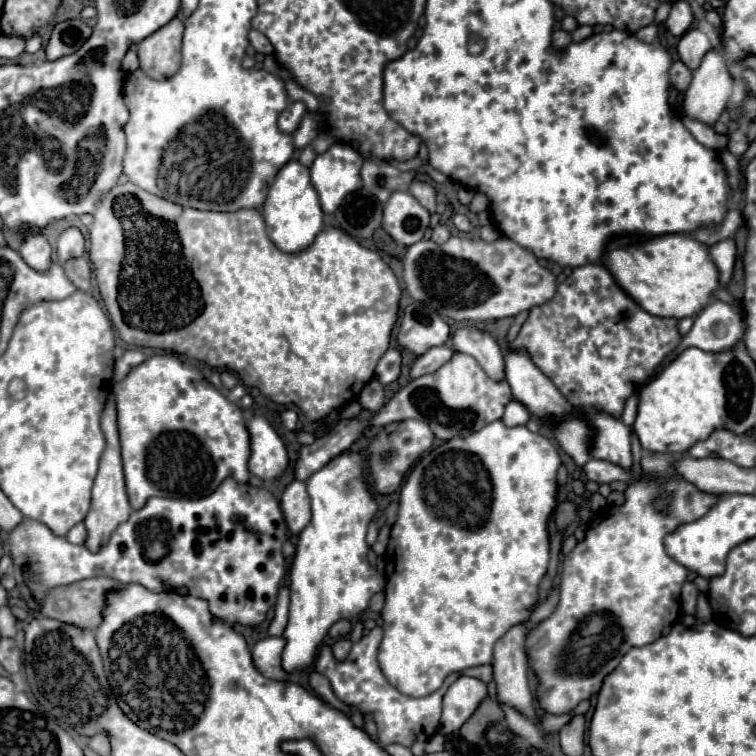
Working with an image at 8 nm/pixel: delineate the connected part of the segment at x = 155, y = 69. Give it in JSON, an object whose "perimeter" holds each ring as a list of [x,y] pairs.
{"perimeter":[[[172,19],[156,33],[138,43],[140,69],[152,79],[172,77],[180,67],[180,43],[184,25],[180,19]]]}

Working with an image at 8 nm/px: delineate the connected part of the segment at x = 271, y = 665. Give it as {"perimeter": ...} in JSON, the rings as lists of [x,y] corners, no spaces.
{"perimeter":[[[266,637],[252,647],[254,665],[258,667],[258,671],[264,677],[270,677],[274,681],[284,681],[284,679],[290,677],[282,669],[282,649],[284,649],[284,645],[286,645],[284,637]]]}

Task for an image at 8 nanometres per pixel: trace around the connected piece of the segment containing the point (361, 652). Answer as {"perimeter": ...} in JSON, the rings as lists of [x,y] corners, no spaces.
{"perimeter":[[[374,627],[366,637],[362,637],[358,643],[352,645],[348,657],[344,661],[338,661],[332,655],[330,645],[322,645],[318,649],[318,655],[314,659],[314,669],[322,675],[328,677],[334,695],[346,703],[346,705],[356,705],[362,713],[370,713],[376,721],[378,727],[378,737],[382,745],[392,745],[392,743],[400,743],[404,747],[412,747],[414,741],[418,739],[430,739],[438,727],[440,727],[440,713],[442,713],[442,697],[446,693],[446,689],[462,675],[468,677],[476,677],[480,681],[484,681],[486,685],[492,681],[492,665],[480,665],[480,667],[470,667],[464,669],[462,673],[454,673],[450,675],[444,685],[434,691],[432,695],[414,699],[408,697],[404,693],[400,693],[396,687],[392,687],[386,677],[382,675],[382,671],[376,667],[376,655],[378,655],[378,645],[382,641],[382,629]]]}

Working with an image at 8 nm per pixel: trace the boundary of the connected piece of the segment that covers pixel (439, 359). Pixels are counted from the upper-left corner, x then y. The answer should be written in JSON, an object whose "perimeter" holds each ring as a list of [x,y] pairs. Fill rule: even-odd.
{"perimeter":[[[450,345],[432,347],[430,351],[426,351],[424,355],[420,355],[420,357],[414,361],[412,371],[410,371],[412,379],[422,377],[422,375],[426,375],[426,373],[434,373],[440,365],[444,365],[444,363],[448,363],[448,361],[452,359],[452,353],[456,353],[456,349],[450,347]]]}

